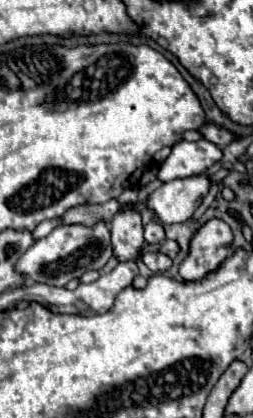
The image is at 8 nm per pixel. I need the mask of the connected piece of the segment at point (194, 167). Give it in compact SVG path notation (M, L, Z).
M181 140L171 148L171 154L161 164L157 178L161 182L169 182L173 178L203 174L221 158L223 158L221 148L209 140L197 140L197 142Z

